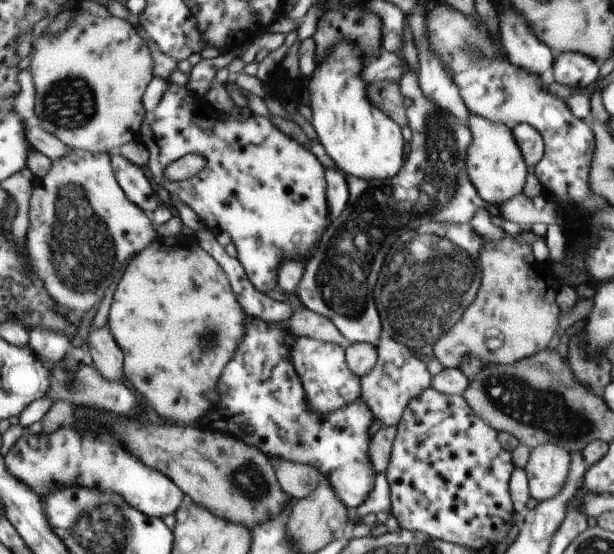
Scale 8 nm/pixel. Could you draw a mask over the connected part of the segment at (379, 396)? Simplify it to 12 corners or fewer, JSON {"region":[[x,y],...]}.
{"region":[[386,333],[361,377],[361,398],[396,427],[431,387],[426,362]]}

